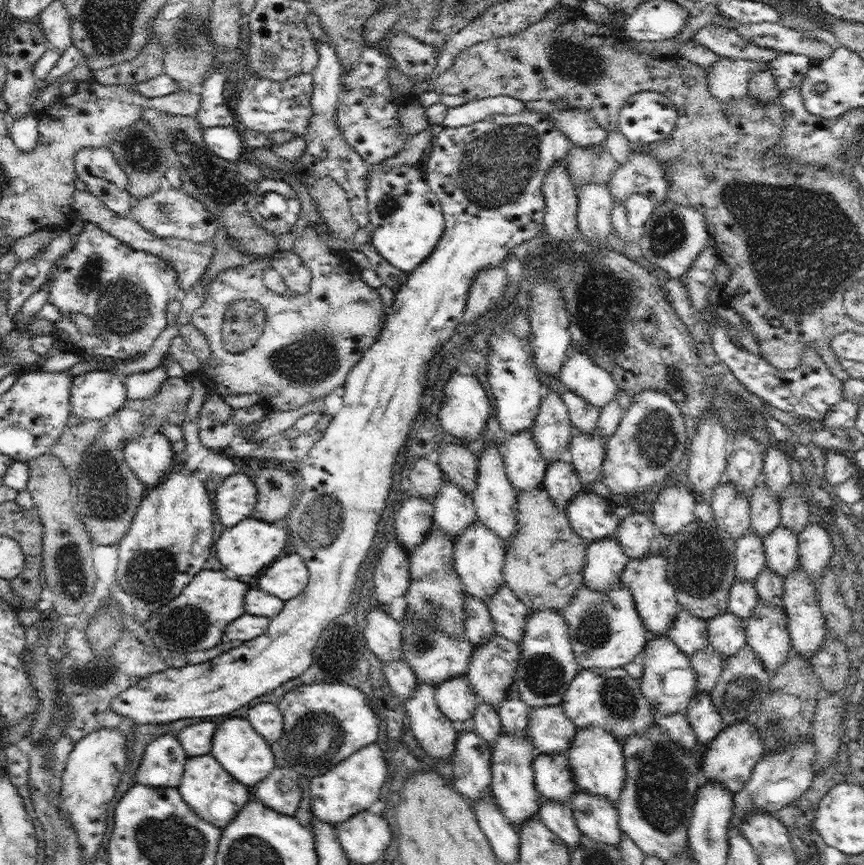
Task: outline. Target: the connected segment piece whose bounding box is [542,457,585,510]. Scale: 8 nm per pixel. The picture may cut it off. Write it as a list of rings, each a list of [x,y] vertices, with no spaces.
[[[568,457],[548,464],[542,488],[560,510],[566,510],[572,497],[585,491]]]

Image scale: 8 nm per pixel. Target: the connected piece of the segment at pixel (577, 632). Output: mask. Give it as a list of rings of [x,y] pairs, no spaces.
[[[583,582],[578,589],[576,598],[572,599],[560,613],[567,620],[570,642],[572,643],[573,653],[580,669],[594,670],[626,667],[642,655],[648,643],[648,632],[644,626],[642,617],[639,616],[636,610],[634,598],[630,590],[622,582],[616,590],[610,590],[608,594],[591,591]]]

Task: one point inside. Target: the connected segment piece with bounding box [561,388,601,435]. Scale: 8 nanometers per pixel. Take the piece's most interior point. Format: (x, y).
(584, 417)

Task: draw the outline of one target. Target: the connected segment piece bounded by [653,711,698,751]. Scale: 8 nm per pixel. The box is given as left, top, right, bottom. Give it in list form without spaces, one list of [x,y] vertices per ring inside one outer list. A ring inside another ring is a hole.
[[[685,711],[672,714],[654,712],[653,718],[663,730],[662,734],[671,738],[673,743],[689,751],[694,749],[698,740]]]

